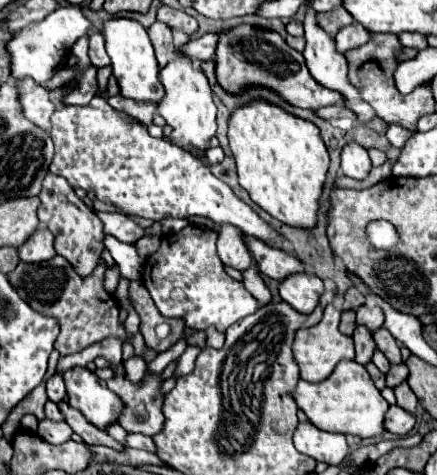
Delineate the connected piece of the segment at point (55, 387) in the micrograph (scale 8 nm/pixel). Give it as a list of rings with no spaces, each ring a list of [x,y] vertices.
[[[56,372],[46,380],[46,392],[48,400],[60,402],[66,396],[66,384],[64,384],[64,372]]]

